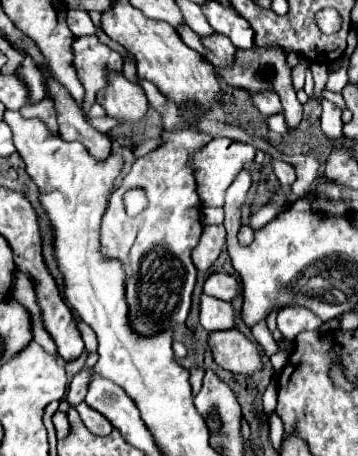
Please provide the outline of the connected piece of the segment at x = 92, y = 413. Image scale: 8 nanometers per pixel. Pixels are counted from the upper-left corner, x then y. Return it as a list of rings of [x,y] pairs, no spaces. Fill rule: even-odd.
[[[86,402],[78,404],[76,410],[78,410],[78,414],[80,414],[84,426],[86,426],[90,432],[100,434],[100,436],[106,436],[108,430],[112,430],[112,424],[110,424],[108,420],[104,420],[104,416],[100,416],[94,408],[88,408]]]

